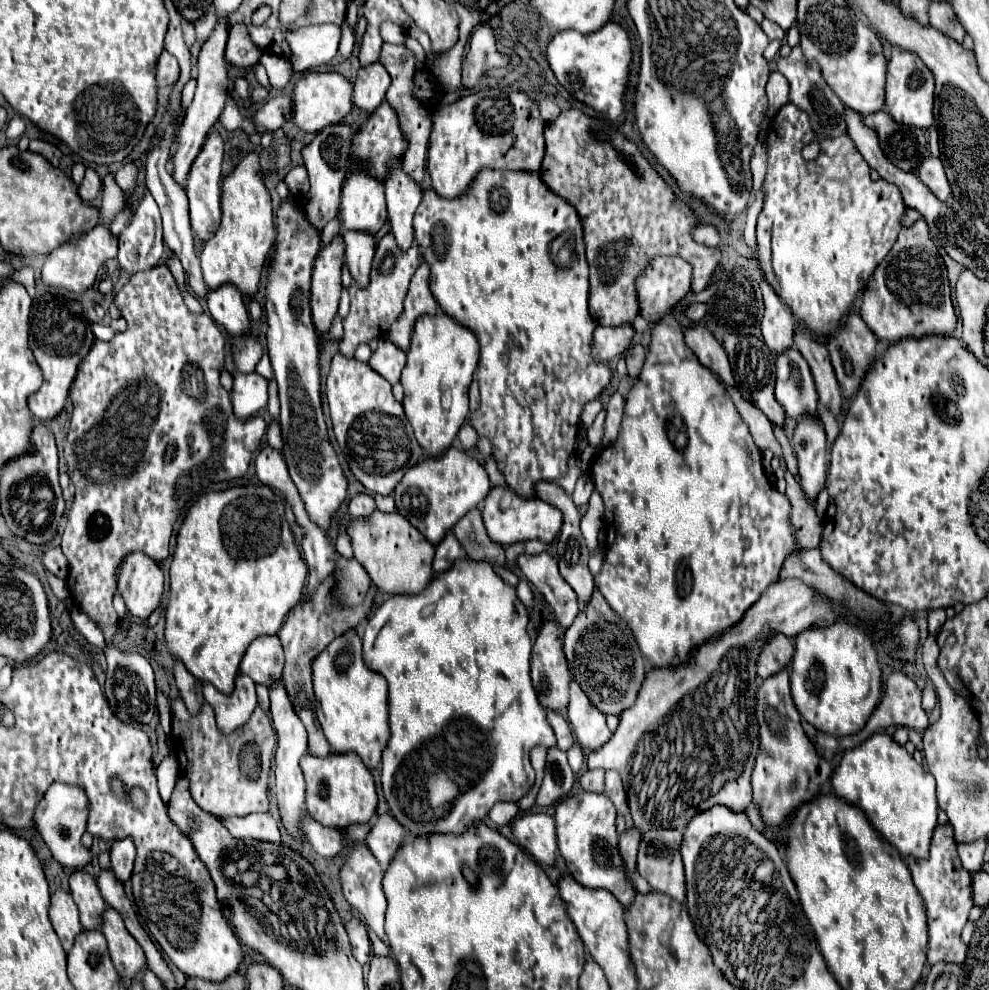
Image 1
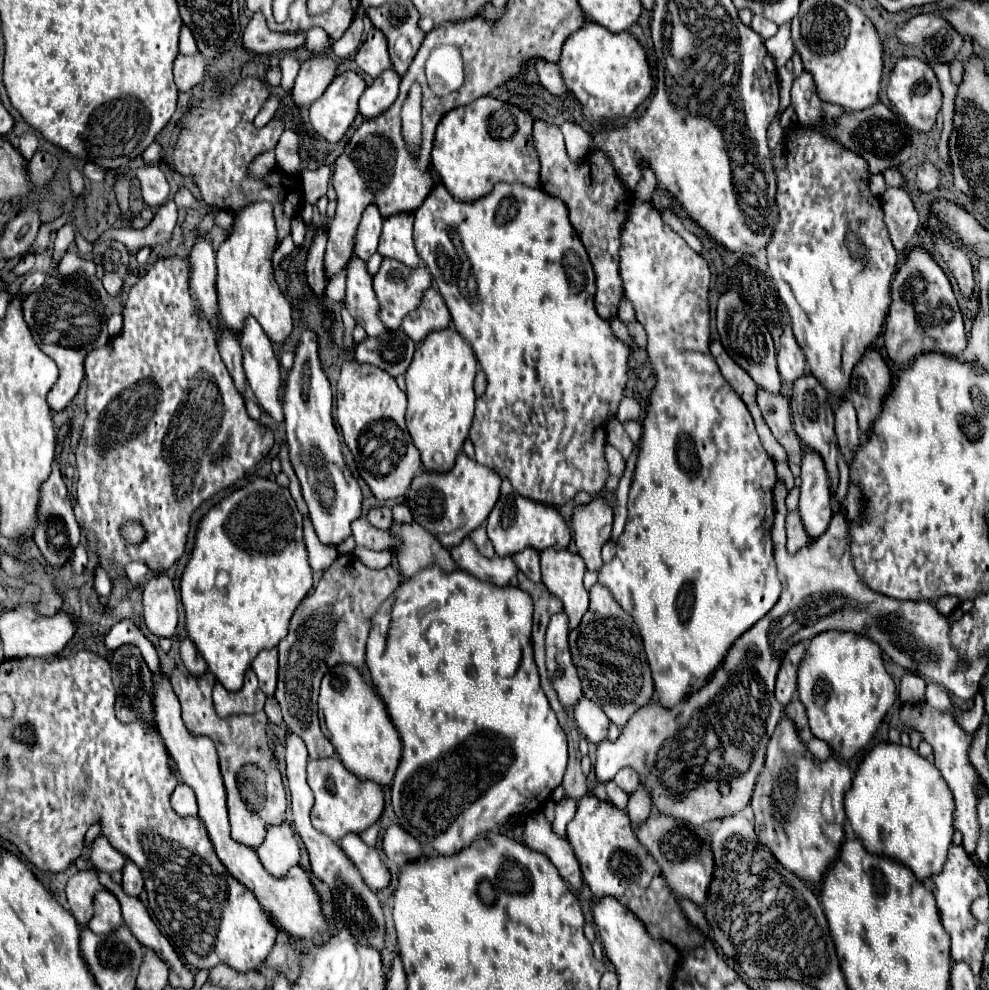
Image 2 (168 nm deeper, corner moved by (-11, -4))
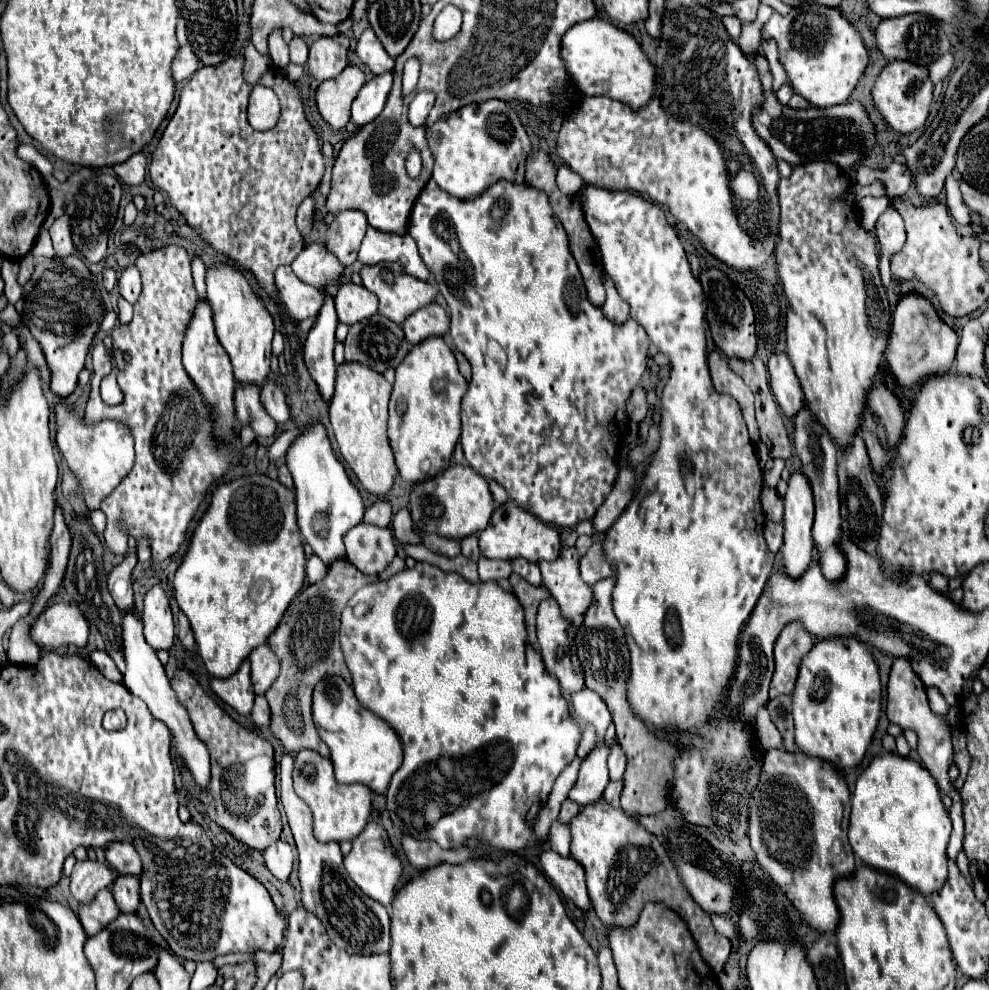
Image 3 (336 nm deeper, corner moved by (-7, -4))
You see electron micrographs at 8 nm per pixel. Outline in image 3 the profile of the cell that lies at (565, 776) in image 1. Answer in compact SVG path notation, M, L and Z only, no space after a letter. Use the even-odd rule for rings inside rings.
M560 820L552 822L550 832L548 832L548 844L560 856L570 856L570 830L568 830L568 824L564 824Z

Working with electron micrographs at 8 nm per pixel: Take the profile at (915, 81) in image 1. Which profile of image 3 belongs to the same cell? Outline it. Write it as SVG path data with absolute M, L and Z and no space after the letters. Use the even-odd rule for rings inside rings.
M892 60L880 72L878 80L872 86L874 106L880 110L884 120L900 134L910 134L922 128L928 120L930 102L932 102L932 80L928 76L926 66L912 64L910 60Z

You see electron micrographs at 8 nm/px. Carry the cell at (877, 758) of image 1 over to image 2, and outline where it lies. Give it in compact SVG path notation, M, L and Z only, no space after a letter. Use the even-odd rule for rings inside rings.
M890 742L874 746L858 766L856 776L852 780L852 788L844 804L852 830L868 852L886 856L890 860L908 866L920 882L924 882L930 876L936 876L944 868L946 854L954 834L952 826L954 798L950 788L944 784L942 776L936 772L936 766L930 764L926 758L922 758L916 750Z

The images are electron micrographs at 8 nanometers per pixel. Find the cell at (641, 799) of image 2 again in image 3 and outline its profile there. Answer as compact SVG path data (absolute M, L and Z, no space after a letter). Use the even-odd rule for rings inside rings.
M606 578L592 586L594 598L584 614L584 622L580 628L576 628L574 634L574 646L584 670L584 682L586 688L596 692L608 706L616 734L618 744L622 746L628 766L624 774L624 790L620 796L620 806L626 814L658 814L668 808L672 784L674 784L674 762L676 746L672 746L666 740L658 740L654 732L648 730L644 722L636 714L632 714L632 706L628 704L626 686L630 676L630 664L628 664L628 642L624 628L620 626L614 610L612 610L612 588L614 580Z

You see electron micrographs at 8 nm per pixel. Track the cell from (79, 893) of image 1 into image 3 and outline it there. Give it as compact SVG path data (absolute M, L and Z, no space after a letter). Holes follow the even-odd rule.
M100 890L92 904L79 906L78 908L78 918L88 936L98 934L112 920L116 920L118 914L120 914L120 910L118 910L110 890Z

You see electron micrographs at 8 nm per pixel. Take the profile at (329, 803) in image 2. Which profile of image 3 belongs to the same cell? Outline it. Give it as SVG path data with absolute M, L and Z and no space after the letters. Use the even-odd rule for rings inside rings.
M302 750L296 754L294 764L294 788L296 794L310 806L314 814L314 836L320 842L354 840L368 824L372 810L372 790L364 784L340 784L334 778L334 766L330 758L322 758L314 750Z

